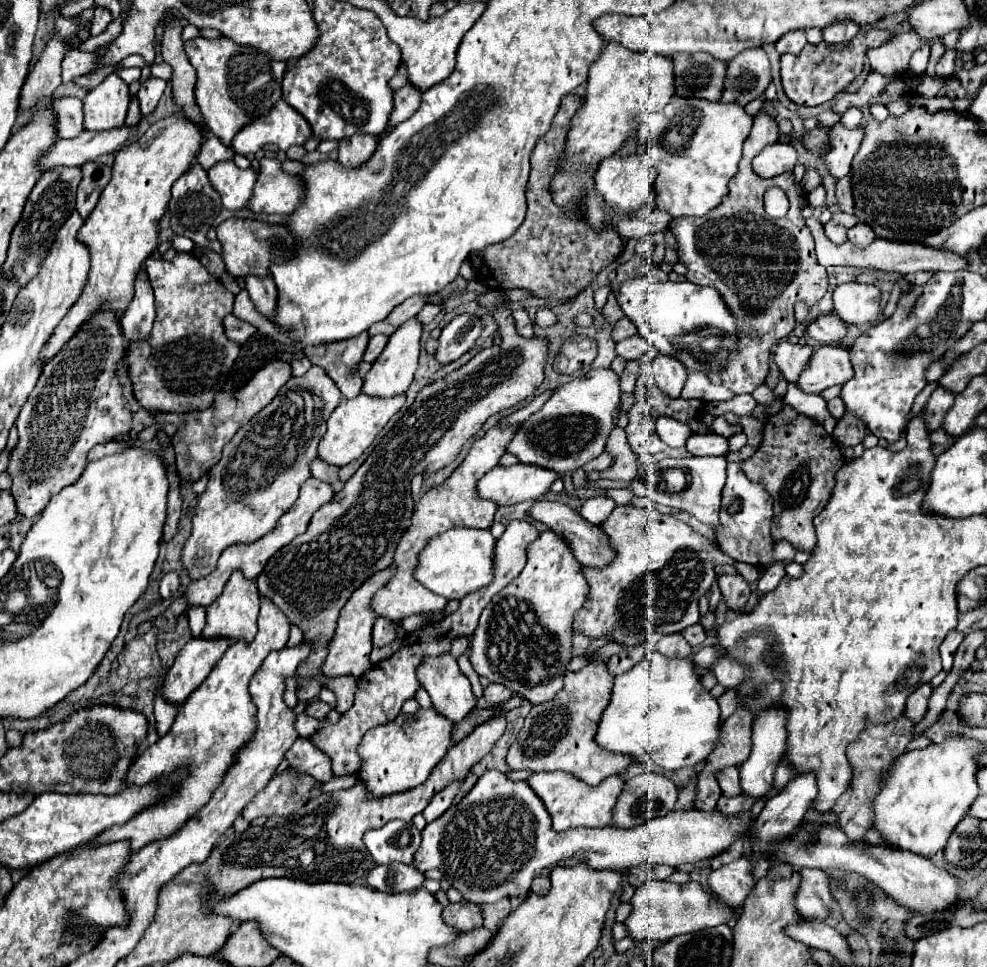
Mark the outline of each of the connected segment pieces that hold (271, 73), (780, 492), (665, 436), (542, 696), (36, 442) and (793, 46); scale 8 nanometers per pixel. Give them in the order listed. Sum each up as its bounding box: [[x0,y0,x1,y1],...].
[[185,37,285,145],[743,407,845,551],[657,417,691,447],[469,531,589,705],[7,309,131,519],[775,31,807,55]]

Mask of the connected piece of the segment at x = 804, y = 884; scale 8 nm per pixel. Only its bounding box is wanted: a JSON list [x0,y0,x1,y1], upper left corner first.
[795,867,837,919]

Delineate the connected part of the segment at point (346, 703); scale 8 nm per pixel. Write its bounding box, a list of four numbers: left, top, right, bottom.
[323,675,357,713]

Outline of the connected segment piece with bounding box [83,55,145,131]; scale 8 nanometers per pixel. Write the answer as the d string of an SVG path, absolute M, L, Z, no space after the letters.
M130 55L121 60L114 72L97 85L83 99L83 129L85 131L111 131L121 127L129 107L129 87L117 75L123 67L145 66L144 59L139 55Z

